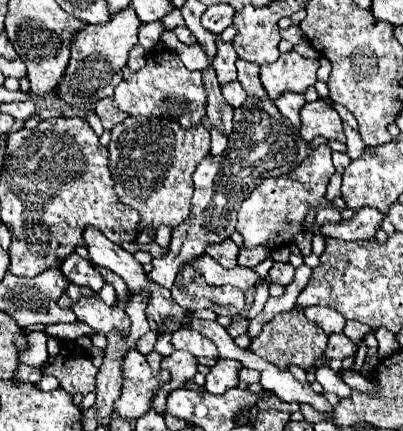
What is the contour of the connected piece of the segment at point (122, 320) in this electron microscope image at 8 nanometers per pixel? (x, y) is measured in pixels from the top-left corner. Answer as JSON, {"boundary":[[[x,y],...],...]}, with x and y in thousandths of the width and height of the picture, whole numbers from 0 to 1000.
{"boundary":[[[241,682],[201,691],[181,715],[196,747],[221,752],[251,775],[266,775],[275,766],[315,766],[320,761],[320,733],[305,724],[305,715],[266,710]]]}

